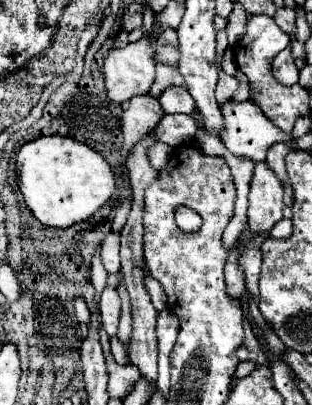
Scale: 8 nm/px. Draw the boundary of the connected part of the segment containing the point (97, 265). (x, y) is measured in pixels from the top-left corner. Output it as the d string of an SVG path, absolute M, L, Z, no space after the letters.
M100 247L97 249L91 263L91 280L94 285L96 300L99 305L100 295L106 287L107 272L101 262Z

